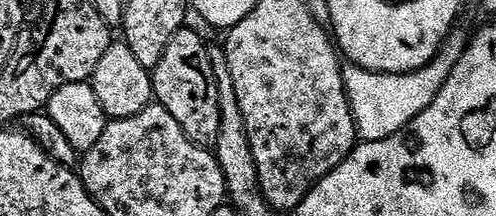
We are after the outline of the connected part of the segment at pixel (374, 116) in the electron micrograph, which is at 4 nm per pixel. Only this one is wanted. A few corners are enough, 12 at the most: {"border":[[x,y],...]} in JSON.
{"border":[[460,28],[409,74],[342,65],[361,142],[402,133],[470,41]]}

